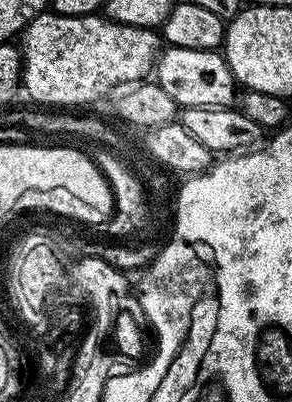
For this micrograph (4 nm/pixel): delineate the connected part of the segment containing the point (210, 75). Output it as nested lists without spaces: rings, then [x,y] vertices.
[[[167,47],[160,52],[153,70],[154,80],[173,99],[176,106],[188,109],[189,107],[205,107],[217,109],[231,107],[236,104],[237,82],[227,65],[227,58],[222,52],[210,49],[209,51],[189,51],[185,47]]]

